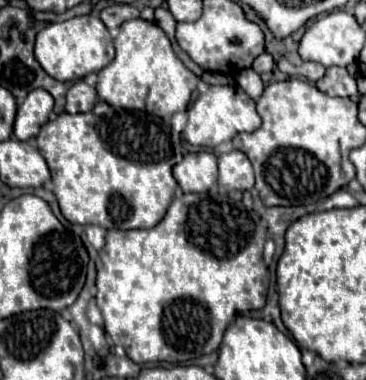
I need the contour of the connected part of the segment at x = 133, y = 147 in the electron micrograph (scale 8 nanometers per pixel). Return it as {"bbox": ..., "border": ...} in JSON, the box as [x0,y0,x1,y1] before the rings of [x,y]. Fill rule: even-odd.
{"bbox":[36,102,184,230],"border":[[[98,102],[96,108],[86,114],[58,114],[52,122],[42,126],[36,146],[50,168],[53,193],[62,216],[74,224],[98,224],[108,230],[156,226],[164,218],[176,190],[172,166],[184,156],[180,136],[176,134],[174,138],[172,126],[162,118],[148,112],[112,108],[106,102]]]}

